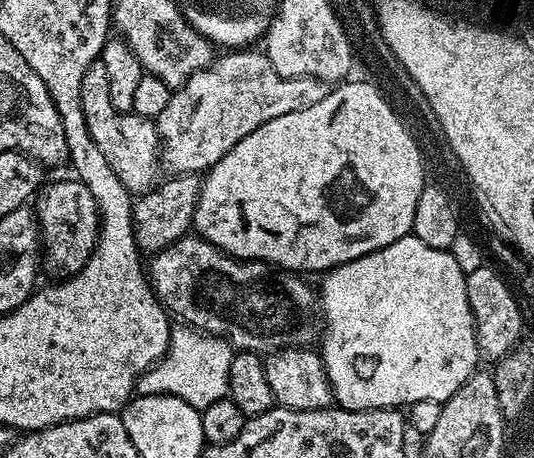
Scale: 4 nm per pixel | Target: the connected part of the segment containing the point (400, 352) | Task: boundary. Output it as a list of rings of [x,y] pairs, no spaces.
[[[406,234],[401,240],[389,244],[385,248],[375,250],[372,254],[361,256],[352,262],[346,262],[340,266],[326,271],[322,275],[323,287],[318,287],[317,298],[327,309],[327,326],[321,330],[321,353],[325,372],[331,381],[331,392],[334,401],[344,410],[386,410],[388,408],[410,408],[415,402],[421,400],[433,400],[434,402],[447,402],[465,380],[469,380],[471,374],[476,373],[477,364],[480,365],[479,349],[477,348],[477,336],[475,335],[475,321],[473,312],[469,308],[469,296],[467,295],[467,275],[464,274],[461,264],[451,255],[450,250],[438,250],[429,248],[425,240],[417,240],[414,234]]]

